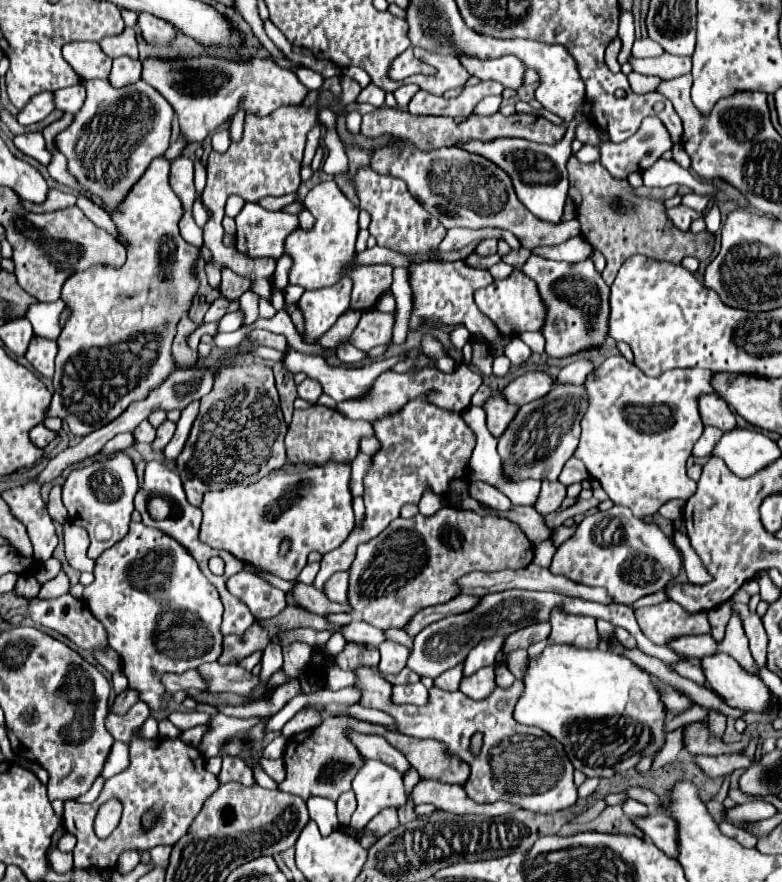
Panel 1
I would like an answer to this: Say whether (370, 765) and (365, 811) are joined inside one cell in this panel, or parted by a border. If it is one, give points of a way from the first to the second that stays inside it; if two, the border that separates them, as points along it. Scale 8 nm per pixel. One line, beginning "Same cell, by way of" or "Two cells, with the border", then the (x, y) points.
Same cell, by way of (369, 792), (366, 811)

